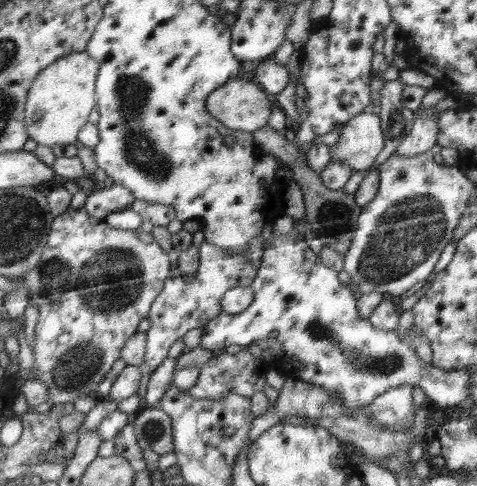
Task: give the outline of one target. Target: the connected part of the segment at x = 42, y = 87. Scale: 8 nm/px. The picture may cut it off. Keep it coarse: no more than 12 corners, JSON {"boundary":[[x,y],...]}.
{"boundary":[[87,50],[43,70],[25,114],[32,138],[78,142],[98,106]]}

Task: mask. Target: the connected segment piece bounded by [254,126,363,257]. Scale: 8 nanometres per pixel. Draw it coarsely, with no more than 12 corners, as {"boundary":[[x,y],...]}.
{"boundary":[[283,132],[254,133],[300,185],[304,218],[324,247],[344,257],[363,209],[326,188]]}

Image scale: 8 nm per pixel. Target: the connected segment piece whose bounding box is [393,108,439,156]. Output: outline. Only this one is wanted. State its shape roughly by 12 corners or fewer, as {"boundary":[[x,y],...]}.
{"boundary":[[426,109],[393,154],[416,156],[437,143],[439,112]]}

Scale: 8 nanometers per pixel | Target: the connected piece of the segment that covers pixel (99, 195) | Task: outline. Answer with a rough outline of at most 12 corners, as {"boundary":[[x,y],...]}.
{"boundary":[[120,183],[99,187],[85,209],[105,219],[136,202],[135,192]]}

